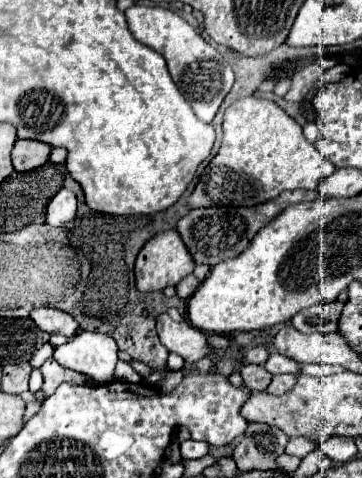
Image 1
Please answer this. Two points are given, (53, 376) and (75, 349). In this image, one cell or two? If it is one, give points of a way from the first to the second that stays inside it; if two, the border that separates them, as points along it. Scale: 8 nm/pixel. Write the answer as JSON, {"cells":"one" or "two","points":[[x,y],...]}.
{"cells":"two","points":[[53,358],[60,366],[73,371],[74,374],[89,376],[94,381],[94,384]]}

